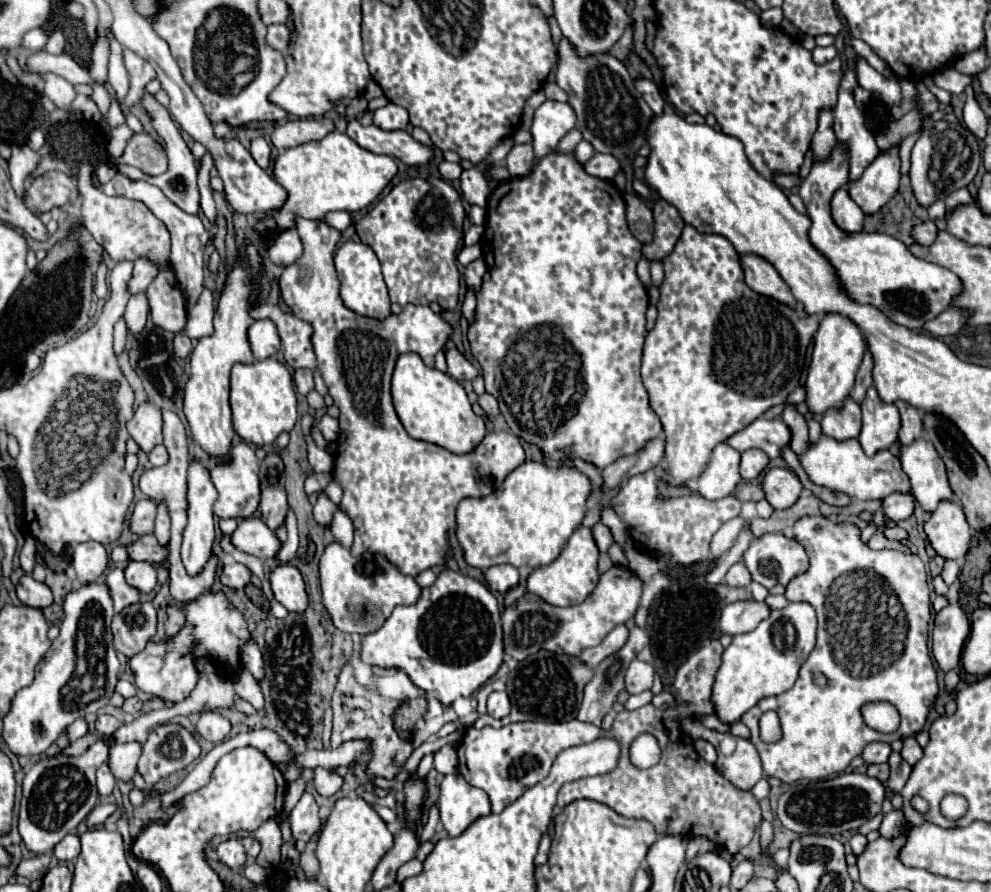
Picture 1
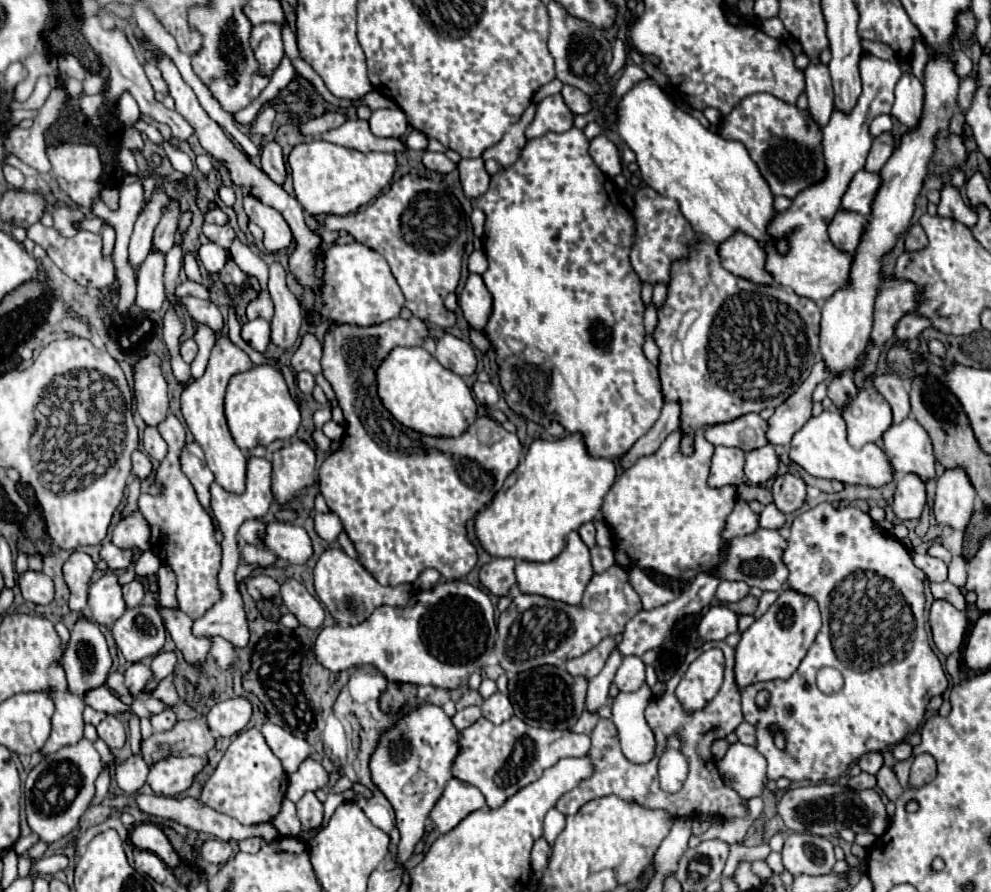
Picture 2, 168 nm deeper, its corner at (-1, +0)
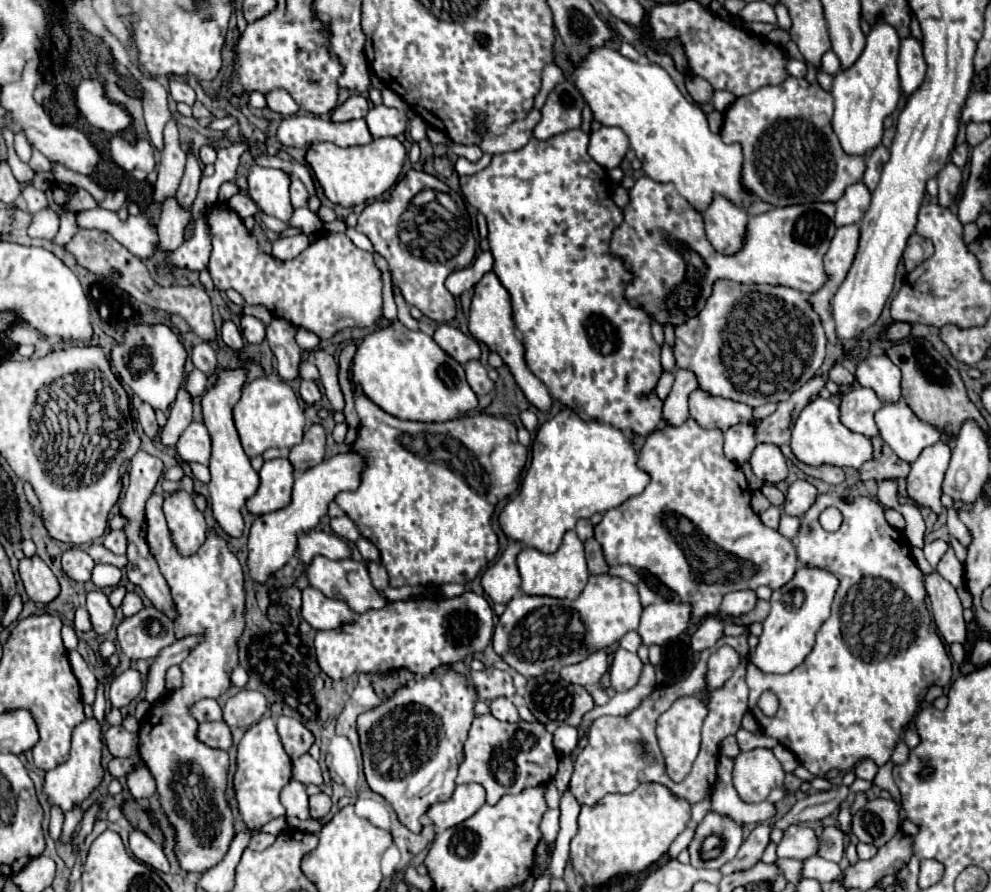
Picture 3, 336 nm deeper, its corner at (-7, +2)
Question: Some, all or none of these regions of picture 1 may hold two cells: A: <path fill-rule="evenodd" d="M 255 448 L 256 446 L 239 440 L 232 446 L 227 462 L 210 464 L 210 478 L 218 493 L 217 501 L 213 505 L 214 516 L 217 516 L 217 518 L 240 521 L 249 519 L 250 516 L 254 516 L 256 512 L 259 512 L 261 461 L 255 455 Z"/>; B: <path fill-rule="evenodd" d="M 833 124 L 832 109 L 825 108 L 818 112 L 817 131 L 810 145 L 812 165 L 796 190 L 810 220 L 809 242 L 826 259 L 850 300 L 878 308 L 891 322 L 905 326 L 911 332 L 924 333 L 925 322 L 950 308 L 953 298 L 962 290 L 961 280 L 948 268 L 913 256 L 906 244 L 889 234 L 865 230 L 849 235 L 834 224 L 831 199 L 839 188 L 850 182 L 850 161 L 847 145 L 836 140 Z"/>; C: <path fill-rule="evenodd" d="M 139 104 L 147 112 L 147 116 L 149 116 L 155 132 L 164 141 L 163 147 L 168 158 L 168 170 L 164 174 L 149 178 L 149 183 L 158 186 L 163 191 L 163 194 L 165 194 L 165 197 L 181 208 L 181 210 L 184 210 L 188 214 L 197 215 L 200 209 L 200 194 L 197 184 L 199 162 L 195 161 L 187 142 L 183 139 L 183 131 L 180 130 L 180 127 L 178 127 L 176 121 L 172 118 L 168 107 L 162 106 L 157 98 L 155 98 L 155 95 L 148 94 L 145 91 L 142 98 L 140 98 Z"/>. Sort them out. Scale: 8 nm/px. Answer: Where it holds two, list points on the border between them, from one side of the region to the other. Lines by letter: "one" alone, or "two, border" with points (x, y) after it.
A: one
B: two, border (838, 142), (829, 150), (827, 156), (813, 158)
C: one

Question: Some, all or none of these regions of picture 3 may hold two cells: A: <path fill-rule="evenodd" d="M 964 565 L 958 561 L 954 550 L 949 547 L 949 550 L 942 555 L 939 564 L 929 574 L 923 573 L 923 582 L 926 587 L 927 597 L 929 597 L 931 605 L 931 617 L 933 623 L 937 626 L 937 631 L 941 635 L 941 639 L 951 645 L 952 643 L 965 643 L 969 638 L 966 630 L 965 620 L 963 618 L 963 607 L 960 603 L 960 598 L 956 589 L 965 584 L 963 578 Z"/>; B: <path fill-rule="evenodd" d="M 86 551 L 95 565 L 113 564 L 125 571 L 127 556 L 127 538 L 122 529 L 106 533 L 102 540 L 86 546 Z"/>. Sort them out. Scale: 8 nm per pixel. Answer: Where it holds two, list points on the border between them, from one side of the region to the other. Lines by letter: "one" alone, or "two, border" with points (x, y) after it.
A: two, border (934, 569), (945, 578), (956, 588)
B: two, border (100, 541), (114, 553), (124, 555)

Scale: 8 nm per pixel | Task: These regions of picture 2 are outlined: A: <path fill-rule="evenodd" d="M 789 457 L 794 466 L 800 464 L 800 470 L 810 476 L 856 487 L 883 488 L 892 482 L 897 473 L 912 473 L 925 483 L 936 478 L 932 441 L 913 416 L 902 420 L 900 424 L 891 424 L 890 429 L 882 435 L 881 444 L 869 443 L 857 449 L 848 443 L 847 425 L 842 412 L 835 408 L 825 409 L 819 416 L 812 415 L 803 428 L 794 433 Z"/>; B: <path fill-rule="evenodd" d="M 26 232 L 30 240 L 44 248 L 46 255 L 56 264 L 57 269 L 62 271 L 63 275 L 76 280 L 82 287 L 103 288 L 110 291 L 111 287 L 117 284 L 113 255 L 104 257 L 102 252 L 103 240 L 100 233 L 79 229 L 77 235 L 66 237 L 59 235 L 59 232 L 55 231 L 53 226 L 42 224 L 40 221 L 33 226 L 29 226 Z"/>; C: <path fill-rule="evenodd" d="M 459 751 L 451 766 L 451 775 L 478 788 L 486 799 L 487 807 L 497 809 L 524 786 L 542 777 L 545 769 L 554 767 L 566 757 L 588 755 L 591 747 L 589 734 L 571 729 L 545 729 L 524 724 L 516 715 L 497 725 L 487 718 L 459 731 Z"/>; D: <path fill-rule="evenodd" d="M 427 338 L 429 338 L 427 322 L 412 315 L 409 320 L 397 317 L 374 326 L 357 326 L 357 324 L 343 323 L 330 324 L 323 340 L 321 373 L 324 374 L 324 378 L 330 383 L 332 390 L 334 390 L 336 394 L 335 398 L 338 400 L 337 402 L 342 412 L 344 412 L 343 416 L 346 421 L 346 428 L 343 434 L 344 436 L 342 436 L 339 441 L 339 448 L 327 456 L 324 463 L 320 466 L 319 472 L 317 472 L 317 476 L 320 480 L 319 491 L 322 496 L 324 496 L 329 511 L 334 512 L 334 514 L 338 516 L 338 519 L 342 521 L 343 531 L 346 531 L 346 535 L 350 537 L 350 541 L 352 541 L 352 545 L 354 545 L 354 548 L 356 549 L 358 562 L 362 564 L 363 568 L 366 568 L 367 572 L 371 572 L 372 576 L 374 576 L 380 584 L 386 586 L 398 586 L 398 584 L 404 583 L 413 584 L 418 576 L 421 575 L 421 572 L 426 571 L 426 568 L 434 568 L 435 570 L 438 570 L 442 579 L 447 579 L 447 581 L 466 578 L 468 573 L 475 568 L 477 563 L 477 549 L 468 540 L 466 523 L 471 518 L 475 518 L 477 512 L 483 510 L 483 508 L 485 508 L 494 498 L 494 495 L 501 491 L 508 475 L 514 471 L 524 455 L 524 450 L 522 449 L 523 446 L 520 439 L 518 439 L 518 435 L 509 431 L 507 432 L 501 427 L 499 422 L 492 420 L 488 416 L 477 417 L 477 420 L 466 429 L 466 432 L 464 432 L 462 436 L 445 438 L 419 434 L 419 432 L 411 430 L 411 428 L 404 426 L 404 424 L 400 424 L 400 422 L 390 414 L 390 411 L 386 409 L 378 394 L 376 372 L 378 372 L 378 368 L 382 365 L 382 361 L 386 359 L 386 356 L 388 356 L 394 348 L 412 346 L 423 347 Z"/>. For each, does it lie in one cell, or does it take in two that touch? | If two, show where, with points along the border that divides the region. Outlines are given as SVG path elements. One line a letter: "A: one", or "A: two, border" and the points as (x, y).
A: two, border (881, 443), (889, 458), (896, 473)
B: one
C: one
D: one

